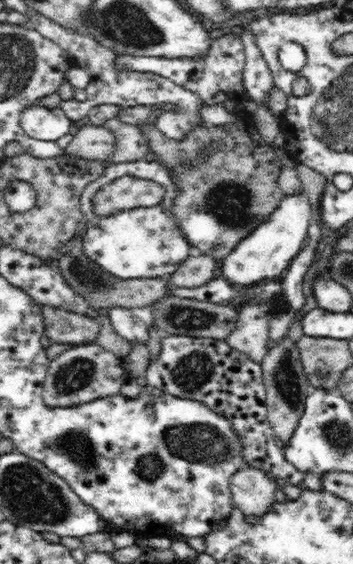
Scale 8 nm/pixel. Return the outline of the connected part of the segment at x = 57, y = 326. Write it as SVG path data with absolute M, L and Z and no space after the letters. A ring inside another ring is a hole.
M48 304L39 306L43 316L43 335L53 342L79 346L96 342L98 339L101 324L92 319L92 316Z

